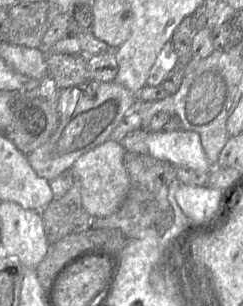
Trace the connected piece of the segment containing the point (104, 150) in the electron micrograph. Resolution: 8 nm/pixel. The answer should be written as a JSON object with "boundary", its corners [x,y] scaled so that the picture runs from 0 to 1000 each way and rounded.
{"boundary":[[[473,454],[383,484],[325,513],[296,542],[305,578],[333,595],[346,690],[383,709],[440,709],[473,696],[514,654],[535,614],[535,582],[510,539],[519,490]]]}

